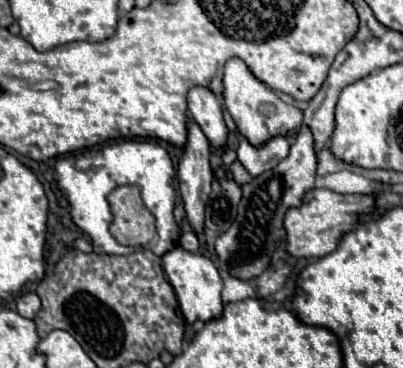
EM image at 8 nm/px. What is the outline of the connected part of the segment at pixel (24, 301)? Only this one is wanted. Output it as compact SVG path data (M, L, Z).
M28 292L18 298L18 314L24 318L34 318L40 310L40 298L34 292Z

